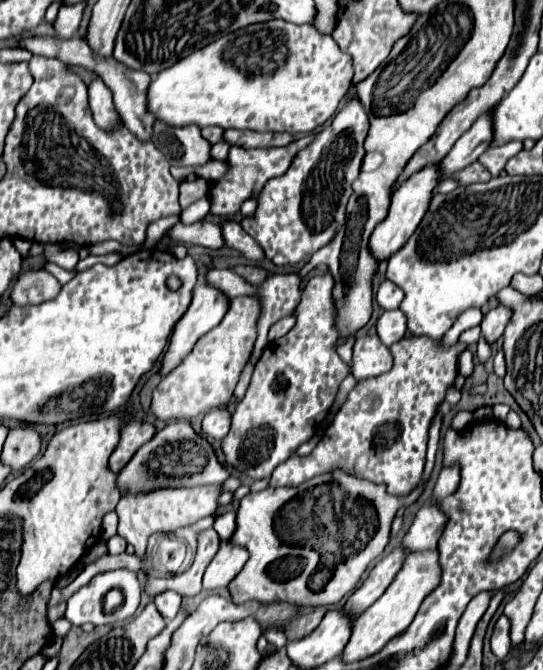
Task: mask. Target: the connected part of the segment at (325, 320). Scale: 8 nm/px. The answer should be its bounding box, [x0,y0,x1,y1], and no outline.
[222,274,350,480]

